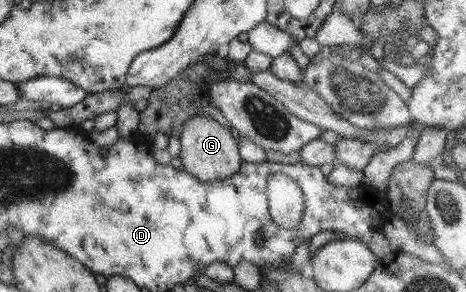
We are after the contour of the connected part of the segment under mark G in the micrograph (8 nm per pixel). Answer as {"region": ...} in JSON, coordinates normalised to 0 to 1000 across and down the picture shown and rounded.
{"region":[[[446,394],[412,397],[393,421],[386,473],[386,548],[395,565],[395,586],[414,610],[438,627],[487,610],[513,589],[519,565],[513,534],[511,483],[496,462],[489,435],[472,428],[468,414]]]}

